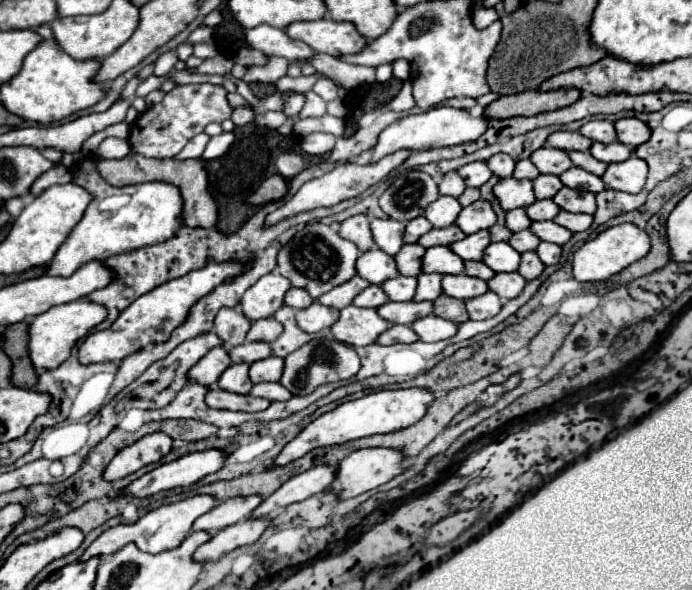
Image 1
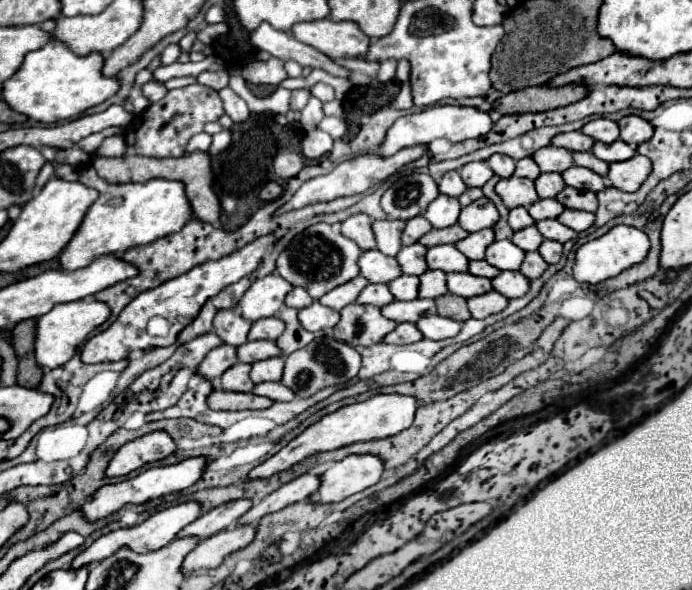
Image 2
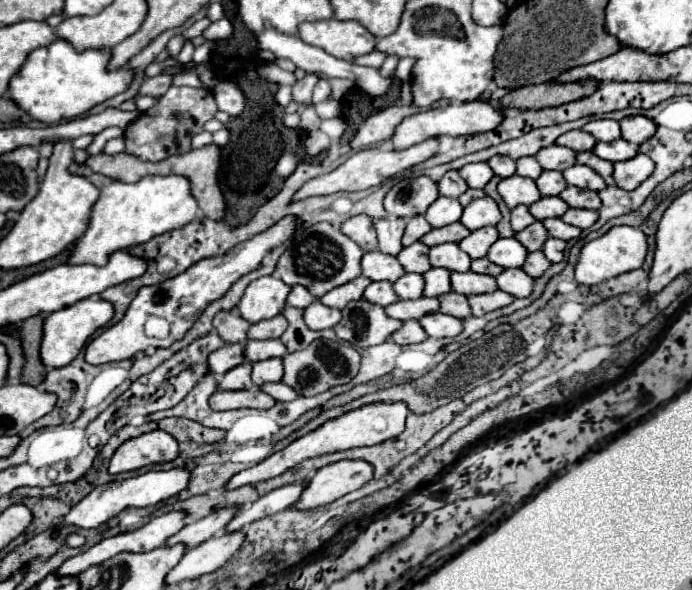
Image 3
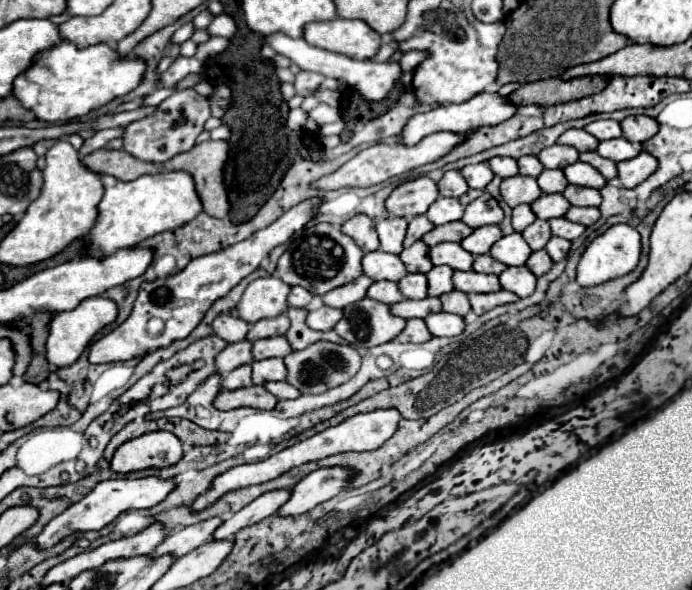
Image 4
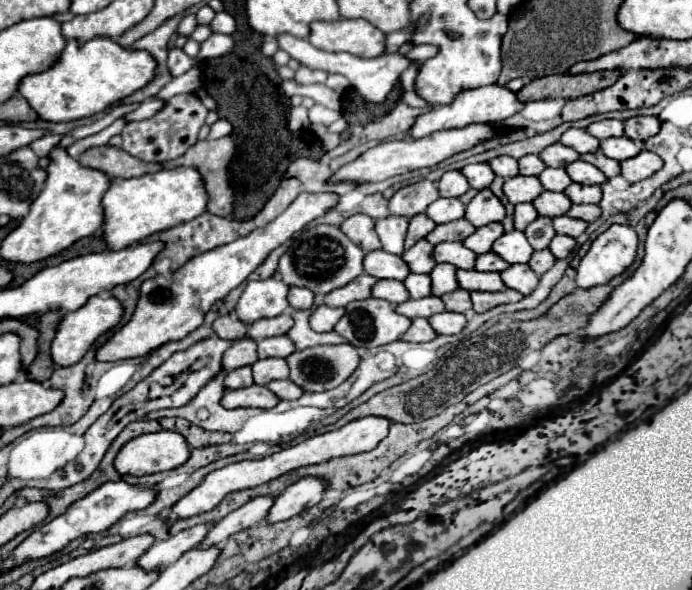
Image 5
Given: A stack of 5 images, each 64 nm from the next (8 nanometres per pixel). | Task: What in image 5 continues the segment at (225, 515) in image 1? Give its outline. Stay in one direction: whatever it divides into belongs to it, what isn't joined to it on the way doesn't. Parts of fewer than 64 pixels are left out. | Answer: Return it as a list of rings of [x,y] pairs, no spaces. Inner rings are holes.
[[[198,524],[194,528],[188,528],[188,530],[182,530],[174,536],[170,536],[168,540],[160,540],[156,542],[140,560],[138,564],[144,568],[144,570],[154,570],[154,568],[164,568],[172,562],[176,562],[184,552],[196,548],[204,536],[208,534],[208,530],[212,528],[214,524]]]

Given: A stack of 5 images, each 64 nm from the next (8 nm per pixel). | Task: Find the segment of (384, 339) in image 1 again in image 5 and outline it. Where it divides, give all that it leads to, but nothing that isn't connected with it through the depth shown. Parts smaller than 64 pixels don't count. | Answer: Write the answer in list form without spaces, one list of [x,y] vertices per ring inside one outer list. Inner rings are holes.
[[[426,318],[412,320],[408,332],[404,332],[404,336],[402,336],[402,340],[406,340],[406,342],[430,342],[434,338],[436,338],[436,332],[430,328]]]

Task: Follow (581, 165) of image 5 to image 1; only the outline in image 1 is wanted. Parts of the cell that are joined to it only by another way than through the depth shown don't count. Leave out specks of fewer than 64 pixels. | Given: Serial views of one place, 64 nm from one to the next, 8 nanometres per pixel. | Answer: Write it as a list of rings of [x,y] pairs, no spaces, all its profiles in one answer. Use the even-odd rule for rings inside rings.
[[[572,166],[572,168],[566,170],[564,174],[560,174],[560,180],[562,180],[562,184],[568,186],[568,188],[586,190],[586,192],[592,192],[592,194],[598,194],[598,192],[602,192],[602,190],[606,188],[606,184],[604,184],[598,176],[586,172],[586,170],[582,170],[582,168],[576,168],[576,166]]]

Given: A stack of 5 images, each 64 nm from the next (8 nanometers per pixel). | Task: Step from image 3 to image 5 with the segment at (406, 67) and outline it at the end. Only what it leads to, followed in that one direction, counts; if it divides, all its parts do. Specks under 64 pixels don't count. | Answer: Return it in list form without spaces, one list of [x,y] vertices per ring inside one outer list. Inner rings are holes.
[[[426,44],[426,46],[414,46],[406,56],[408,56],[408,60],[412,60],[412,64],[422,64],[428,58],[432,58],[436,52],[438,52],[436,46],[428,46]]]

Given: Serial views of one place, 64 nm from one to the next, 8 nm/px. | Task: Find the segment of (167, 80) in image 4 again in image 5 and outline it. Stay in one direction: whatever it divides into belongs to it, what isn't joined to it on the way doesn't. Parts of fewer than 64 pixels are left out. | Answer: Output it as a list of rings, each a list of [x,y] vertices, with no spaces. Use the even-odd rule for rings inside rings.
[[[172,48],[170,50],[170,56],[168,56],[168,72],[172,76],[180,76],[180,74],[188,72],[194,66],[198,66],[198,62],[194,58],[186,56],[184,50],[180,50],[180,48]]]

